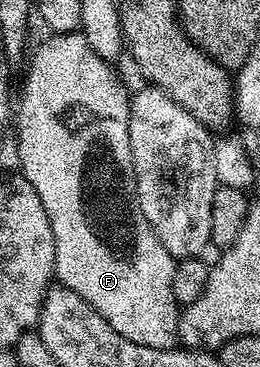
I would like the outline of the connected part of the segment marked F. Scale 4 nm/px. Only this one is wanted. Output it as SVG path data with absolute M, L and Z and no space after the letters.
M80 32L55 33L39 48L30 62L30 71L26 74L26 95L22 103L16 106L16 126L18 122L18 162L20 173L36 188L36 196L40 196L40 204L44 204L44 212L48 212L48 224L52 224L52 236L56 240L56 260L54 261L54 272L57 281L66 286L76 296L88 300L108 324L120 336L132 340L132 344L144 344L148 348L171 349L178 342L178 316L180 307L178 301L172 296L172 272L176 259L160 244L156 232L144 220L144 212L140 212L140 204L136 196L136 180L134 179L134 165L132 164L132 144L128 136L128 120L130 119L131 95L126 94L124 87L118 83L114 70L107 59L100 57L91 48L88 40Z

